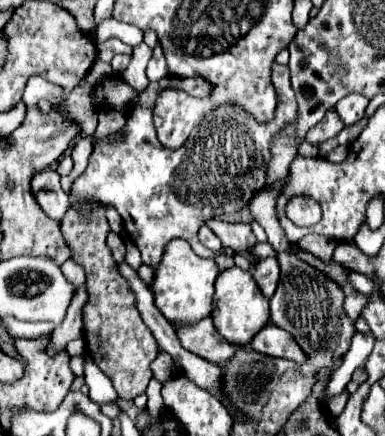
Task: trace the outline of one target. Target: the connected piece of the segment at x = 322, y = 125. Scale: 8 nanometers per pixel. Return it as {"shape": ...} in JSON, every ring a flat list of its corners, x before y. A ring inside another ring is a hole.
{"shape":[[328,110,328,114,308,132,306,142,310,142,312,146,318,146,318,144,322,144,322,142,328,140,328,138,338,136,342,128,344,128,344,124,340,122,336,110]]}

